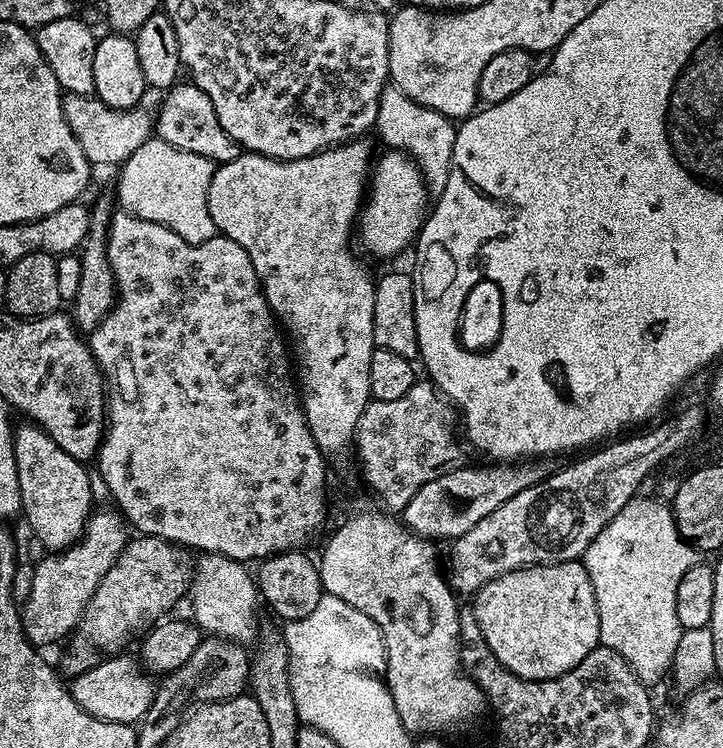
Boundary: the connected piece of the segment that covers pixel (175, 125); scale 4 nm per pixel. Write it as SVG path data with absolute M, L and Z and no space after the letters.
M177 82L163 93L164 101L160 104L160 113L154 116L154 132L159 139L170 142L178 150L186 150L190 154L202 154L202 158L217 165L230 162L242 155L240 143L218 122L218 114L214 114L214 102L197 84Z

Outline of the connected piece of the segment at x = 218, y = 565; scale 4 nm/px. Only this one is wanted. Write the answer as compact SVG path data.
M204 554L194 564L194 575L190 589L190 601L192 600L191 619L201 633L208 636L218 636L222 640L235 640L237 644L244 646L255 641L258 635L258 619L256 620L256 600L258 604L258 589L253 573L247 572L245 565L238 560L231 560L225 556L213 556Z

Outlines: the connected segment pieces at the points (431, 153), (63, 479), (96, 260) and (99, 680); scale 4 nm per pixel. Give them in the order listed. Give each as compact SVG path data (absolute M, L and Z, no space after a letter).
M389 82L384 85L378 102L374 132L388 143L389 149L405 152L415 160L433 197L440 196L442 190L446 190L454 158L456 129L457 125L449 117L438 110L430 110L426 106L416 104L414 98L410 98L410 94L406 94L397 84Z
M24 422L24 425L15 429L12 437L14 446L14 462L18 466L18 490L20 491L20 507L22 517L28 523L31 535L52 552L63 552L72 547L79 540L84 528L88 525L88 518L94 511L92 505L92 480L83 463L74 459L46 430L39 424Z
M111 195L108 196L100 196L93 204L90 204L88 233L85 234L84 243L78 252L82 266L82 279L78 282L78 294L70 302L70 308L72 308L70 315L73 325L84 334L92 333L108 317L118 299L116 275L108 257L108 227L112 221L112 213L117 211L118 204Z
M117 654L107 657L98 666L82 674L71 677L70 691L74 702L86 714L99 720L115 724L135 725L136 720L147 717L152 701L156 699L157 685L152 684L153 677L142 667L139 659L128 657L128 654Z

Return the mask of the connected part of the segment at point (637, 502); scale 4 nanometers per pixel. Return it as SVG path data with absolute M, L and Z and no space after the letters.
M637 498L628 503L620 514L607 524L602 534L583 554L590 574L590 582L596 588L596 601L605 645L620 652L622 658L636 671L642 683L655 686L660 676L667 677L670 662L674 658L678 625L676 622L676 582L694 563L694 549L688 541L680 537L676 530L676 520L670 514L667 503L660 500Z

